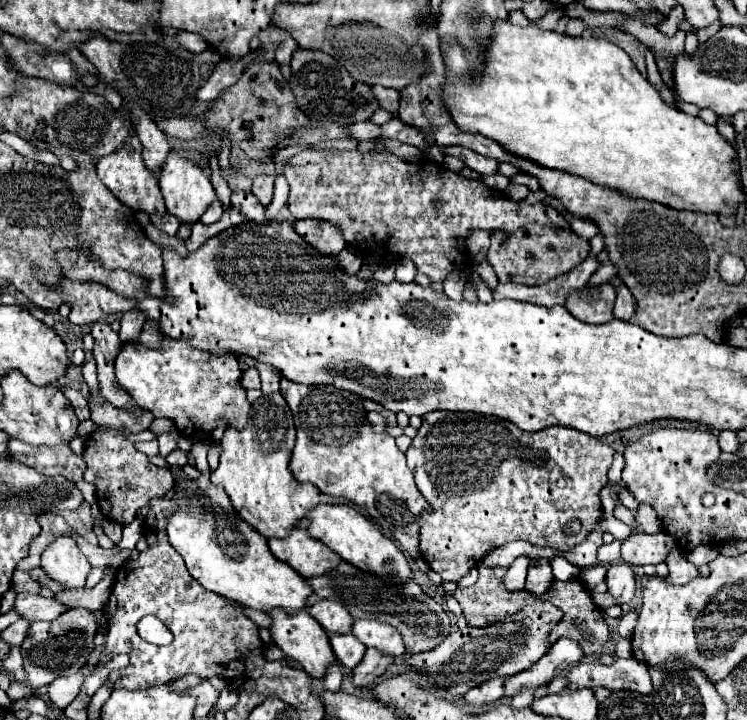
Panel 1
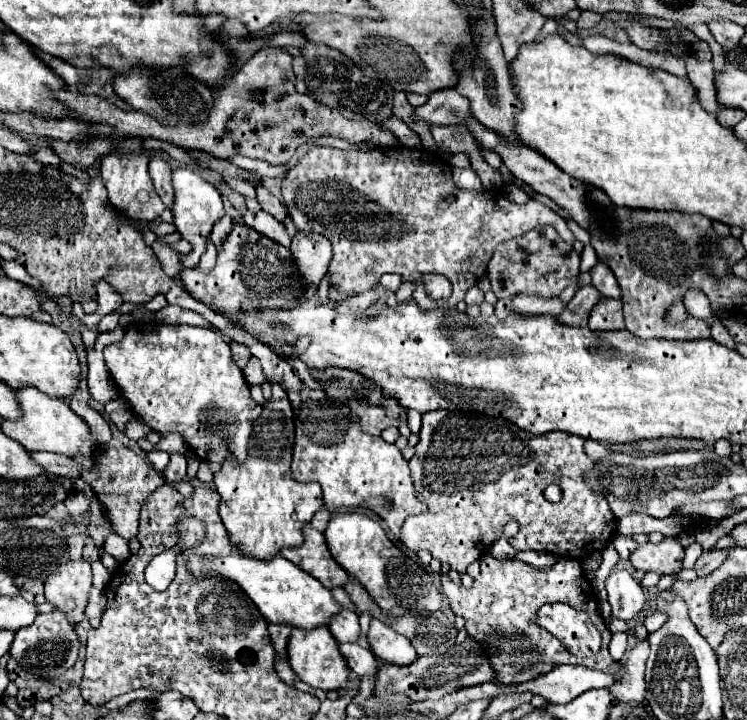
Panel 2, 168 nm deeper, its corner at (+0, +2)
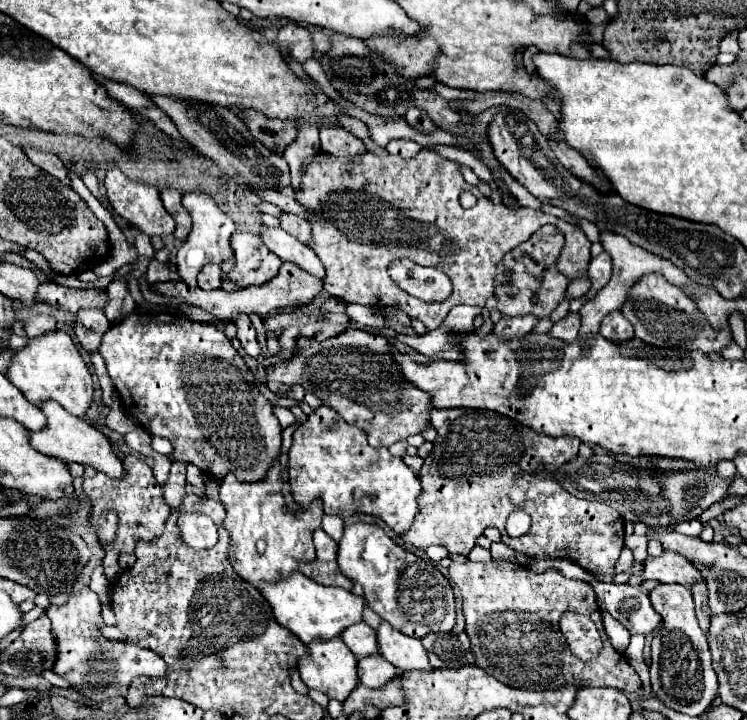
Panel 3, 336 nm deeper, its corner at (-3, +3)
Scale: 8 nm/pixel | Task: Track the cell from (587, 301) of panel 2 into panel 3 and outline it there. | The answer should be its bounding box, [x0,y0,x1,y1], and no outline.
[550,312,580,342]

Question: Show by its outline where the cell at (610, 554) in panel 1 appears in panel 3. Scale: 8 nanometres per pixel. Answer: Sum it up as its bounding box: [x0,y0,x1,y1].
[626,534,648,562]

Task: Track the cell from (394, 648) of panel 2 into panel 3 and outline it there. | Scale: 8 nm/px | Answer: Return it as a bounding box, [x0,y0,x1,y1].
[376,622,432,672]

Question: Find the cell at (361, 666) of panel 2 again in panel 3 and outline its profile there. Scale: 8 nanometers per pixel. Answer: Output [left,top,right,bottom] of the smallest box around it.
[358,654,398,688]

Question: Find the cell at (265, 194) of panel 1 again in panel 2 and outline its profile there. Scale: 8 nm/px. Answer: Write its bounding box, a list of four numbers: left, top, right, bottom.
[257,187,287,223]

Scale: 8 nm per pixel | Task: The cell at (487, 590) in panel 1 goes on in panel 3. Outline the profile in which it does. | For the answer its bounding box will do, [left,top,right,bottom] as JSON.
[448,560,640,692]

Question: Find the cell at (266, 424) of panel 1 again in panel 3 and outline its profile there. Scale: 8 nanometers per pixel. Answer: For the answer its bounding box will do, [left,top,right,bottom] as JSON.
[220,460,322,588]

